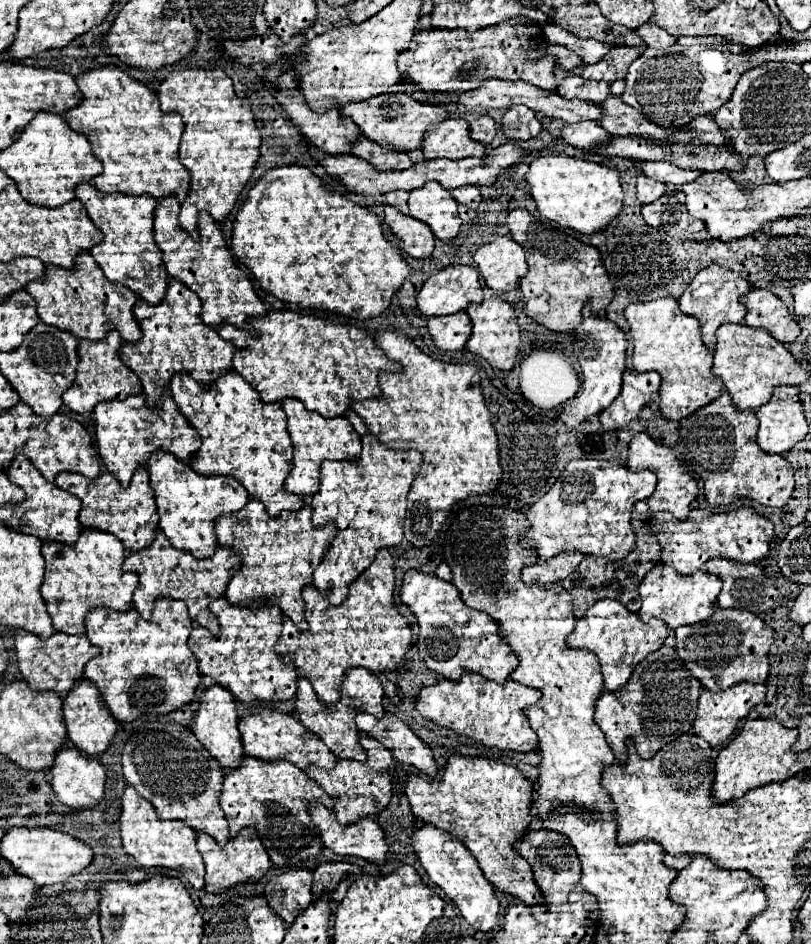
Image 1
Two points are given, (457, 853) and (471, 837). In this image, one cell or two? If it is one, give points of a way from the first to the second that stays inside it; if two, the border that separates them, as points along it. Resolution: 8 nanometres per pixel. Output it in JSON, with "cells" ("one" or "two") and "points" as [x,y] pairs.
{"cells":"two","points":[[431,824],[464,843],[469,852],[475,857],[482,873],[488,879]]}

